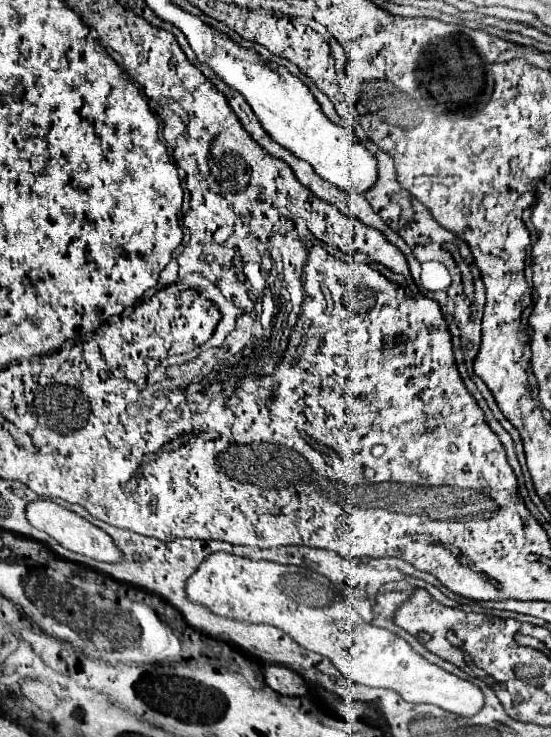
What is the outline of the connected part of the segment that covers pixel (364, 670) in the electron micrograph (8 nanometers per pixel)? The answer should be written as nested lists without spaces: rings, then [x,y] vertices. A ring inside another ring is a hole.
[[[210,554],[186,582],[190,600],[210,608],[224,618],[262,622],[280,628],[296,644],[328,658],[354,684],[394,690],[406,702],[434,704],[458,716],[480,712],[484,696],[472,682],[462,680],[416,654],[400,636],[370,626],[344,602],[342,592],[332,590],[328,578],[298,566],[256,562],[232,554]],[[312,582],[312,586],[306,586]]]

